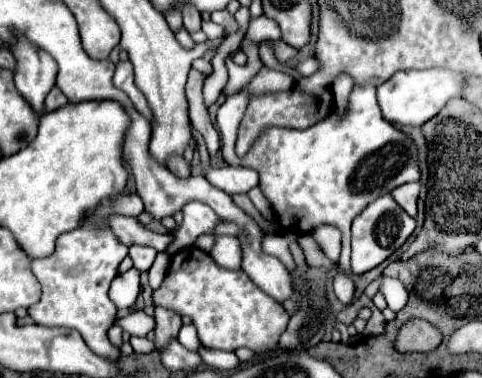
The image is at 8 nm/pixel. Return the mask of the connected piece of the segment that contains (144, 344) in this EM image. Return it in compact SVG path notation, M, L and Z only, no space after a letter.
M131 337L129 343L133 345L133 351L135 351L135 353L149 353L149 351L155 349L149 339L141 339L141 337Z

